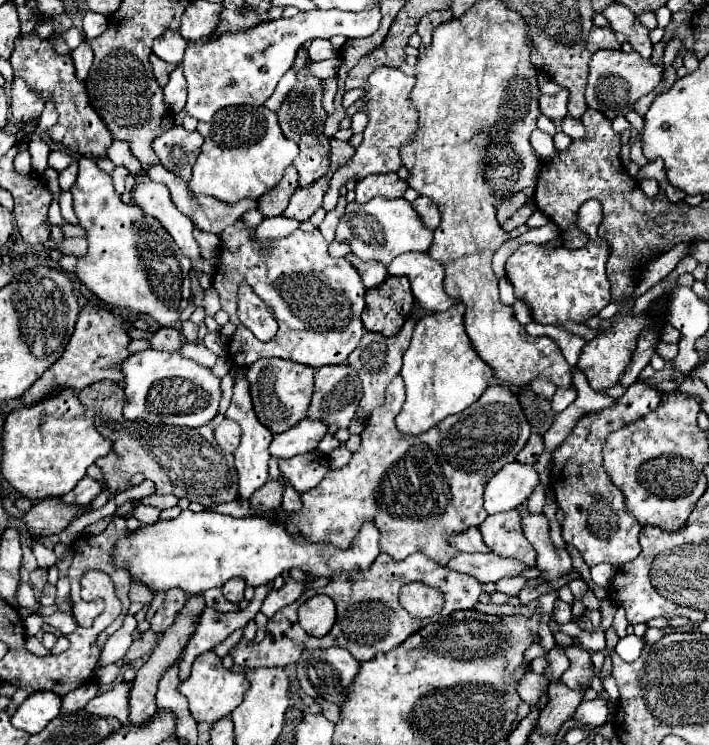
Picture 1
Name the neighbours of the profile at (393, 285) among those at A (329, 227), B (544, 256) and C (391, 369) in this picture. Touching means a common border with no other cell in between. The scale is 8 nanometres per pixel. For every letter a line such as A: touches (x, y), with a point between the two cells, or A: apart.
A: apart
B: apart
C: touches (387, 335)

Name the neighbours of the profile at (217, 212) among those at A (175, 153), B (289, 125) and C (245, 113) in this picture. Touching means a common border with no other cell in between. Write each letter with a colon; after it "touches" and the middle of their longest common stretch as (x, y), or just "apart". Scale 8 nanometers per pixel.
A: touches (173, 173)
B: apart
C: touches (216, 198)

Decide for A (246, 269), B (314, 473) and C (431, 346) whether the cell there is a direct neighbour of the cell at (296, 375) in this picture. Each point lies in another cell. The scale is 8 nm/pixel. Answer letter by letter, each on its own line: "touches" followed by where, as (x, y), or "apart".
A: touches (282, 359)
B: apart
C: apart

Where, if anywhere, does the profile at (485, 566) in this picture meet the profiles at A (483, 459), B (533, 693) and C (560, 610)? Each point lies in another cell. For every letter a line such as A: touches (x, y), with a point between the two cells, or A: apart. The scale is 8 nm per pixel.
A: touches (452, 558)
B: apart
C: apart

